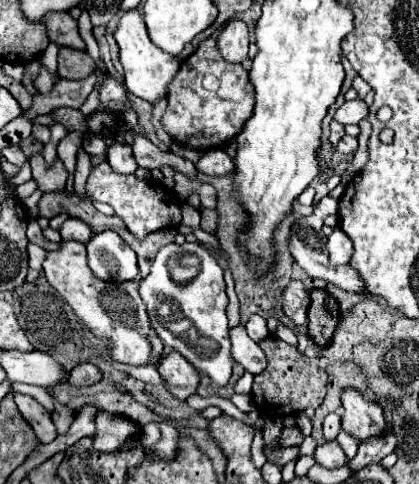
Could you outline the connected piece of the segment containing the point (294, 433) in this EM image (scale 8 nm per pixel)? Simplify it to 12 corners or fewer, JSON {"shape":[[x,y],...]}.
{"shape":[[283,427],[283,447],[301,445],[299,427]]}

